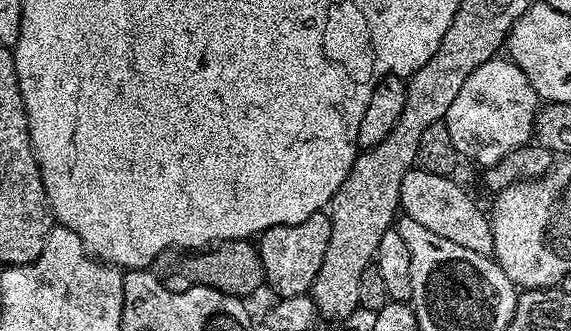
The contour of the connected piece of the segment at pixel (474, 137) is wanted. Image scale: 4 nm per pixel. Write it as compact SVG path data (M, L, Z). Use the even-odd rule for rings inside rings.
M493 58L462 82L462 90L442 123L450 130L461 157L486 169L533 139L537 111L538 97L526 74L507 58Z

